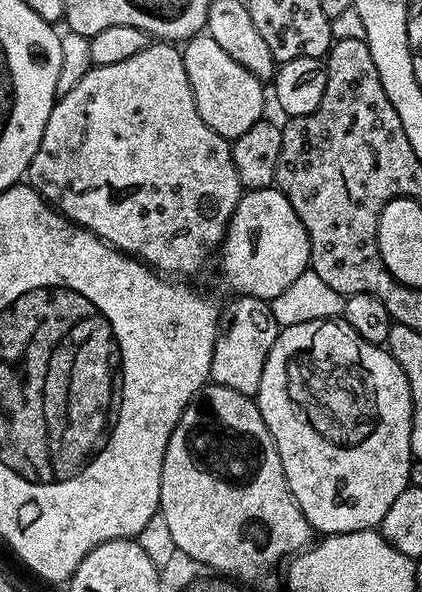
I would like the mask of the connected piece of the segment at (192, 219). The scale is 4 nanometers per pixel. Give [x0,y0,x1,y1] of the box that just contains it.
[27,40,243,276]

